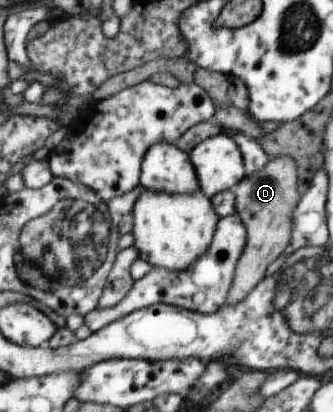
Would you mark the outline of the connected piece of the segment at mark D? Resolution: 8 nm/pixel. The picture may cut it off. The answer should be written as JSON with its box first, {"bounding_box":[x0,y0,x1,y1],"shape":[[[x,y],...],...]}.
{"bounding_box":[225,155,299,305],"shape":[[[288,155],[268,157],[262,169],[245,175],[232,189],[235,197],[235,214],[240,217],[246,229],[246,245],[236,261],[234,277],[226,294],[225,305],[234,305],[250,295],[256,284],[262,280],[266,266],[274,261],[291,241],[293,216],[299,204],[296,193],[296,164]]]}

